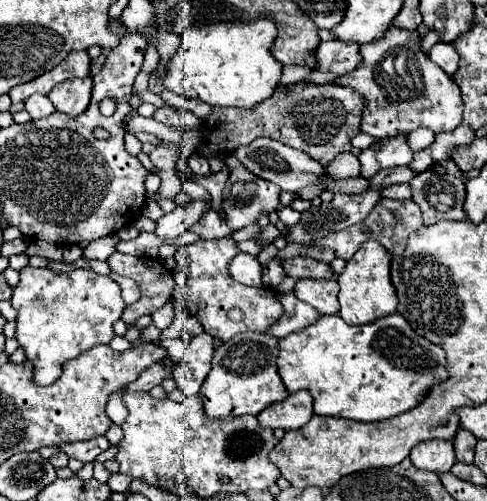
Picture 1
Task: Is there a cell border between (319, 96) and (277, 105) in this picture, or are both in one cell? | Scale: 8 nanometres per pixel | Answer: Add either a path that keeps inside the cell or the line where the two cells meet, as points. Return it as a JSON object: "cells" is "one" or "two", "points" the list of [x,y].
{"cells":"one","points":[[317,93]]}

